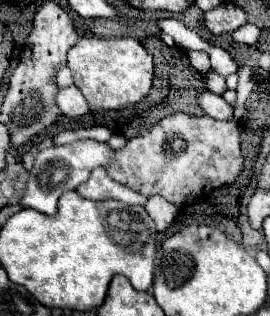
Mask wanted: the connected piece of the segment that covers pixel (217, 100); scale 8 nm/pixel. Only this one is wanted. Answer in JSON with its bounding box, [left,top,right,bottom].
[199,92,233,120]

